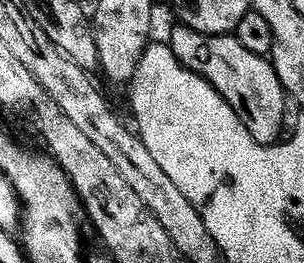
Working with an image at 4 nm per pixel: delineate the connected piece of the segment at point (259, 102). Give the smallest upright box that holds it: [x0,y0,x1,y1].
[168,27,288,144]

